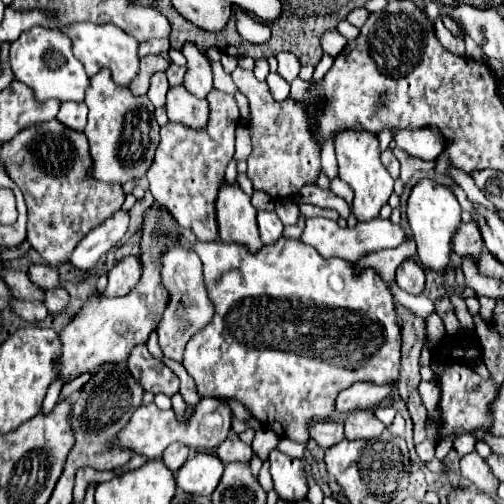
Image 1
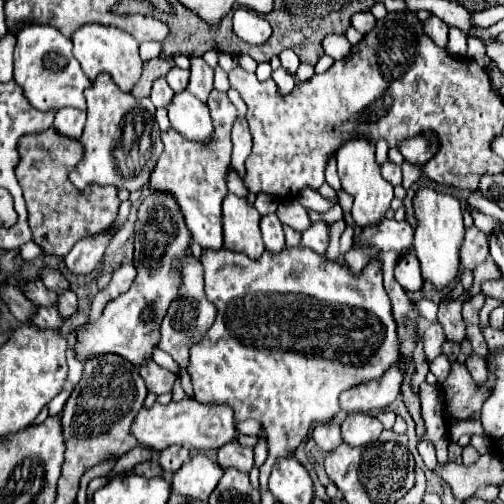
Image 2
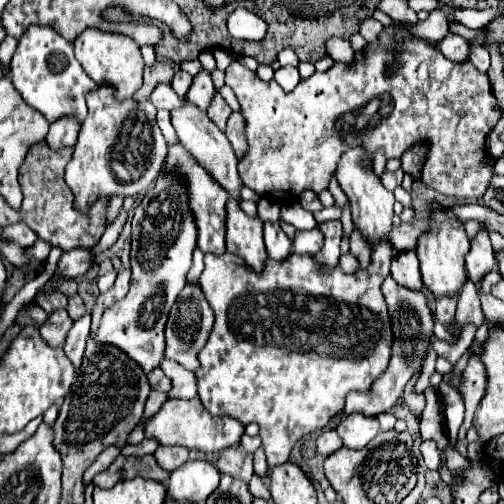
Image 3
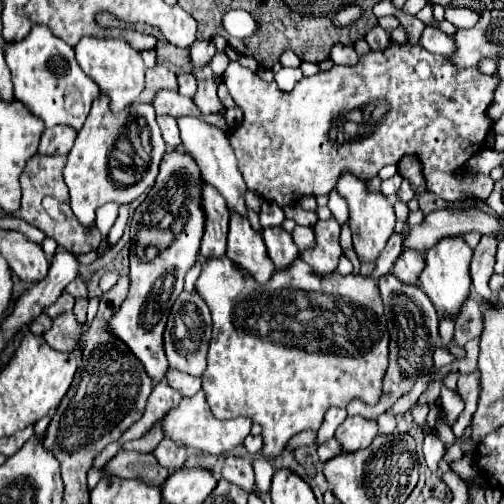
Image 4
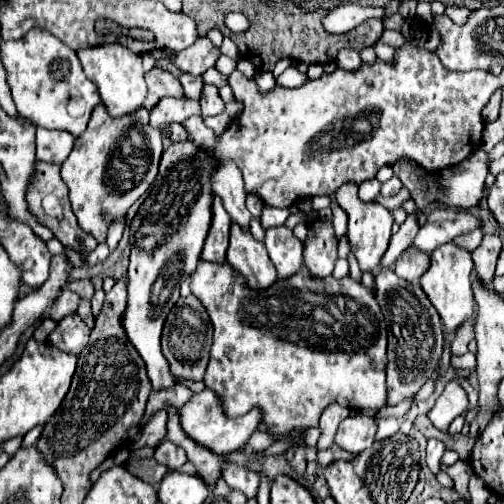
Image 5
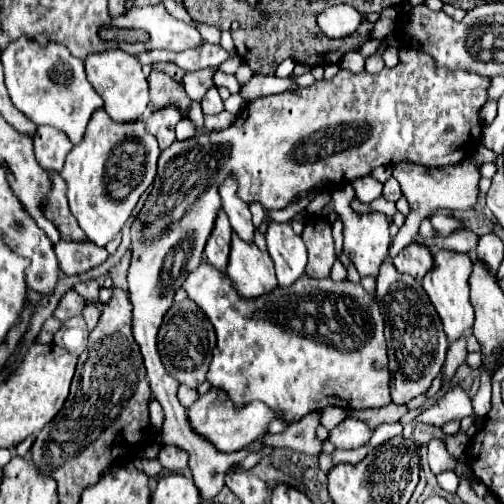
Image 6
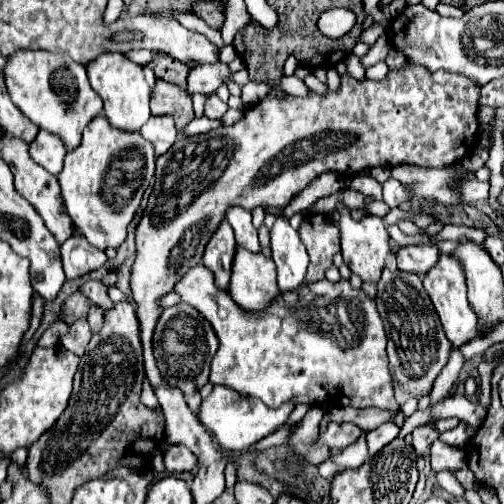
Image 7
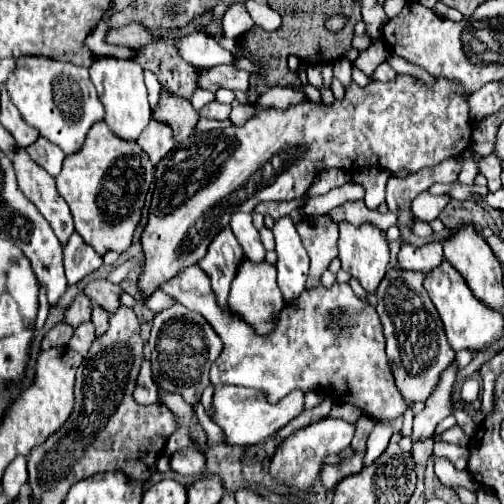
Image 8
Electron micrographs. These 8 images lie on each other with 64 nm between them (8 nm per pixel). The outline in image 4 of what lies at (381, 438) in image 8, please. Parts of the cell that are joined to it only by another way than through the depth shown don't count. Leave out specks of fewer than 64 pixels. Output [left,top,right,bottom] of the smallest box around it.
[378,412,396,434]

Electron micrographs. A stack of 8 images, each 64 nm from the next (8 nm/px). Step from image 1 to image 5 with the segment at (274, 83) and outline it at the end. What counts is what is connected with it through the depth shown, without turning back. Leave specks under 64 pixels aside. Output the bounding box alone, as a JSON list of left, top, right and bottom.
[276,66,308,88]

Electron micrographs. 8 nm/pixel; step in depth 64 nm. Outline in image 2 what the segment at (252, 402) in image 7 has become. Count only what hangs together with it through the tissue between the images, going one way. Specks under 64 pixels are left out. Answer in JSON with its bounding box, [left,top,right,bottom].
[132,398,236,452]

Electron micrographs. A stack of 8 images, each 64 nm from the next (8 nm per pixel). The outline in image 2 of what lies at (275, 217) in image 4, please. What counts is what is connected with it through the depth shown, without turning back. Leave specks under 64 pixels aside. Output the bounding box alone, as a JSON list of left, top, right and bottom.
[254,194,276,214]

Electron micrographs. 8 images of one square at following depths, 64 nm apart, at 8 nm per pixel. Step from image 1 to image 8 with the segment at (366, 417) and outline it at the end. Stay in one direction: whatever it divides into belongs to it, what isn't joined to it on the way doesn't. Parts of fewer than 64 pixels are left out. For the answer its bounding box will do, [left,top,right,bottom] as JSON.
[270,418,356,488]

